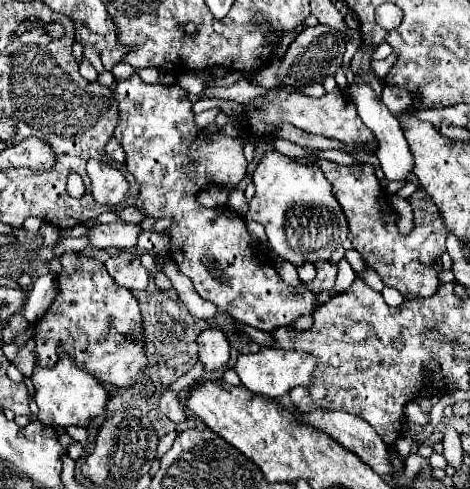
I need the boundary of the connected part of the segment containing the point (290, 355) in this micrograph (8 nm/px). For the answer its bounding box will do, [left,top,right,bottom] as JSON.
[235,348,317,398]

